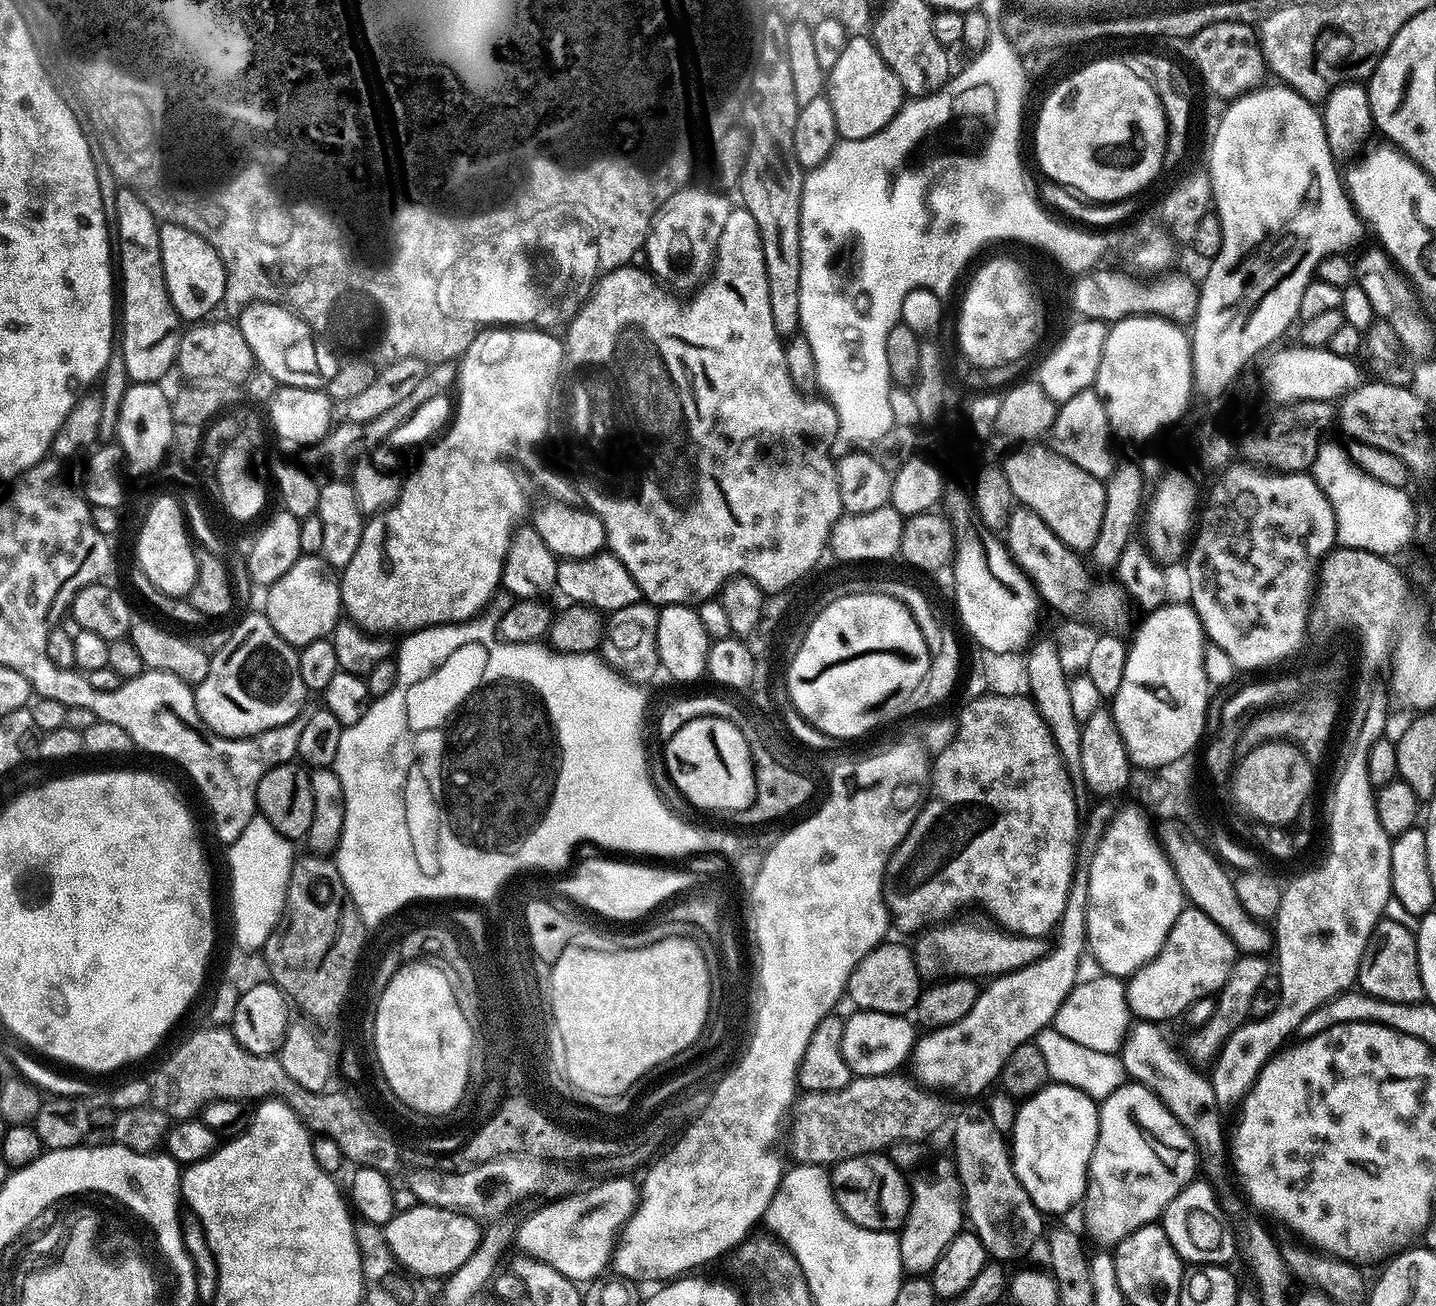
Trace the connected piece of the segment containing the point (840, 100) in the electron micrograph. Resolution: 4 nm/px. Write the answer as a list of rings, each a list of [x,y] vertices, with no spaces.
[[[849,35],[838,62],[826,76],[826,95],[834,110],[836,131],[840,140],[861,140],[878,134],[906,103],[902,82],[878,54],[876,45],[867,35]]]

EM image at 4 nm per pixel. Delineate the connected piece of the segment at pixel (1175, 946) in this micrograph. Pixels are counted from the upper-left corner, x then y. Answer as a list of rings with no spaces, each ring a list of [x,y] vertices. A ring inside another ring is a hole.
[[[1185,906],[1178,914],[1159,954],[1150,962],[1146,962],[1146,966],[1139,968],[1133,976],[1127,977],[1128,1006],[1131,1015],[1144,1022],[1165,1022],[1164,1020],[1172,1020],[1175,1016],[1183,1017],[1192,1003],[1198,1002],[1199,999],[1215,997],[1219,993],[1230,978],[1237,955],[1236,943],[1212,919],[1202,914],[1202,910]]]

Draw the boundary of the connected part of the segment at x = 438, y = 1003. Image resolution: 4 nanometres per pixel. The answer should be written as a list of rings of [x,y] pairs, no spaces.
[[[404,962],[382,990],[376,1010],[376,1053],[393,1097],[414,1112],[435,1118],[452,1112],[463,1098],[472,1057],[472,1021],[462,1016],[453,985],[449,973],[435,963]]]

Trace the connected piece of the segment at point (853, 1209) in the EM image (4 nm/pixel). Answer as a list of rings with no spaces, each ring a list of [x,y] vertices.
[[[884,1154],[851,1156],[830,1168],[831,1190],[842,1214],[866,1230],[896,1232],[904,1227],[908,1207],[912,1201],[910,1184],[905,1173]]]

